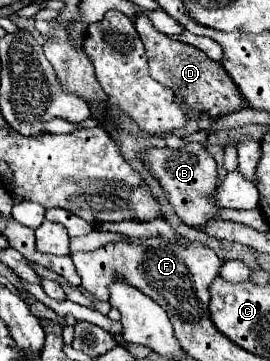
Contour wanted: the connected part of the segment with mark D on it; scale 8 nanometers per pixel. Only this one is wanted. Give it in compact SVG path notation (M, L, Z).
M137 16L133 22L145 44L151 76L163 86L171 88L179 102L187 104L187 108L191 110L207 114L209 118L227 116L227 114L247 108L247 104L243 102L243 94L235 90L235 82L231 82L231 76L227 74L227 70L223 70L219 62L213 62L211 58L207 58L207 54L203 54L201 50L189 44L173 42L169 36L157 32L145 16Z

